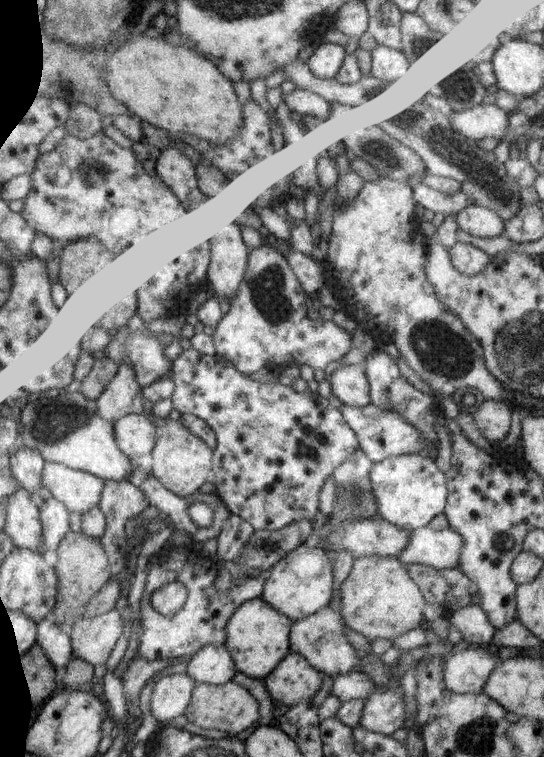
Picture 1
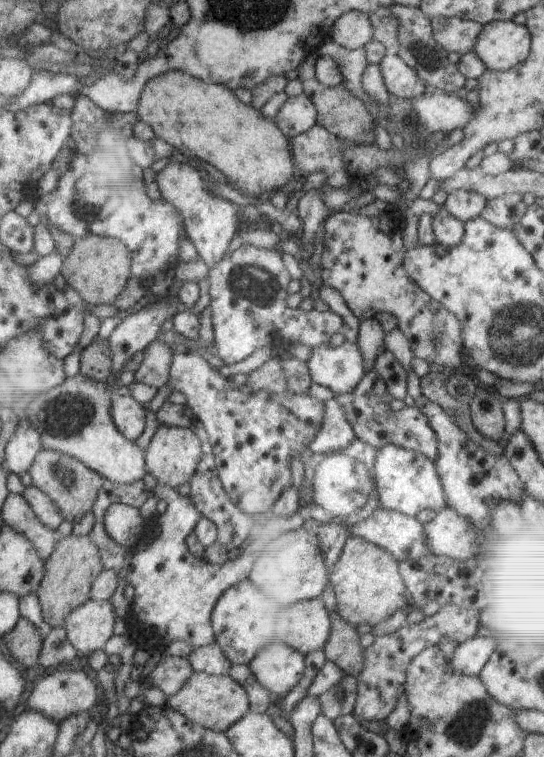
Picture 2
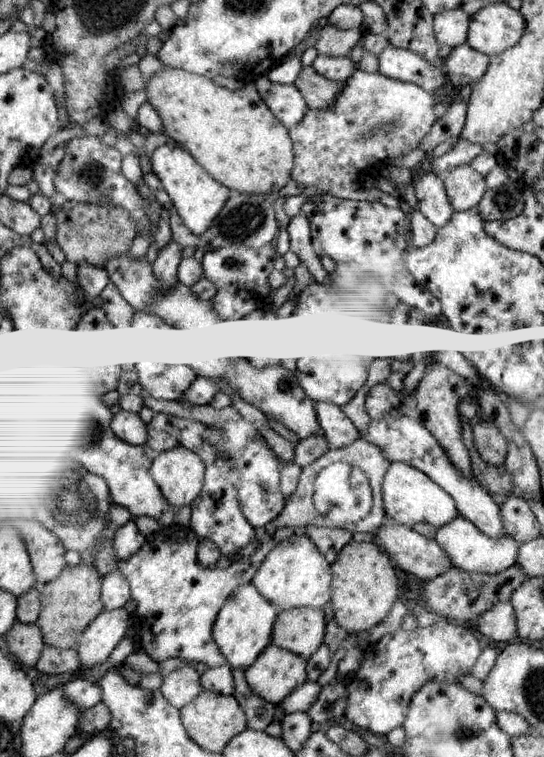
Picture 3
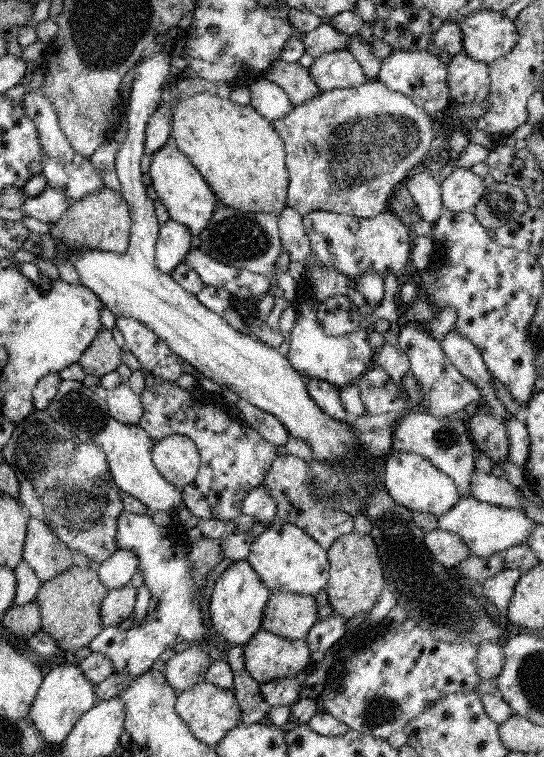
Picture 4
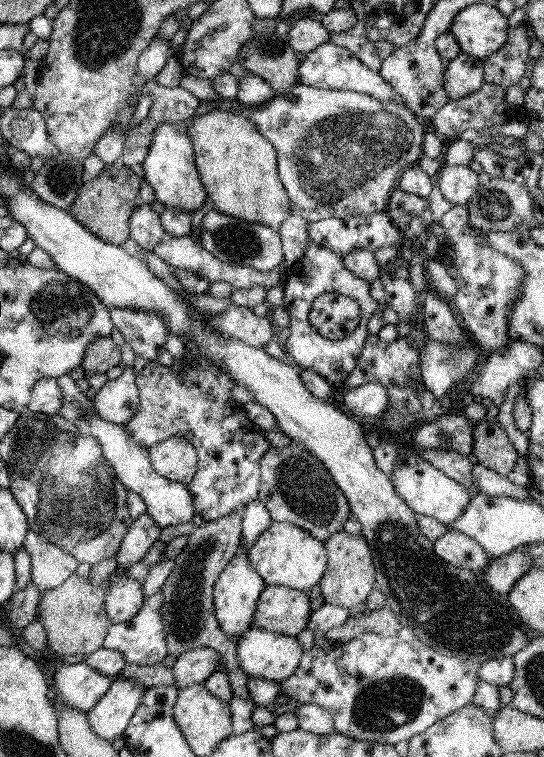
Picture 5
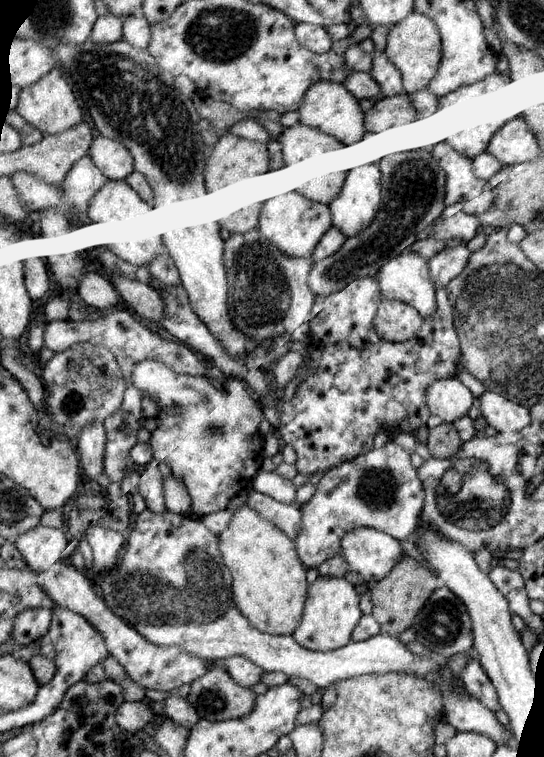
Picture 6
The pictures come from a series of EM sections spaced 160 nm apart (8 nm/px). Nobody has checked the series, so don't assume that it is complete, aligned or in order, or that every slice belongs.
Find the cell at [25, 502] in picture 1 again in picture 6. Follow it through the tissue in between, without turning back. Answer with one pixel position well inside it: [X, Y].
[543, 248]

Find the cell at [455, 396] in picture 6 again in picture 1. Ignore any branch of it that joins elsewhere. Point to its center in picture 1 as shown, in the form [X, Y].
[134, 433]

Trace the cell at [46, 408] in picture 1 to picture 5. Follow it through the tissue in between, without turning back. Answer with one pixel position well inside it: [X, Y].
[170, 504]

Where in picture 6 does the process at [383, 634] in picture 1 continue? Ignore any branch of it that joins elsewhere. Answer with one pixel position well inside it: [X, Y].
[232, 169]

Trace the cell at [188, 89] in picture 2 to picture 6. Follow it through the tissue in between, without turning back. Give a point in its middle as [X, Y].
[269, 585]

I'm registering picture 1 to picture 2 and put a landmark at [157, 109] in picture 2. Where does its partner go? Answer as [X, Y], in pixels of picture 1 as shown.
[147, 96]

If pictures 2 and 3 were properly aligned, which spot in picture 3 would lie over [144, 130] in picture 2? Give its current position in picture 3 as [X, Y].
[142, 115]

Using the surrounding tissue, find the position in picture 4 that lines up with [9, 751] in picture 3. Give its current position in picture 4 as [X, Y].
[7, 739]

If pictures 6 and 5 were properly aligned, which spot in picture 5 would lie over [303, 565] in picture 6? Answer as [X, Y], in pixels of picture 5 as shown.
[208, 204]

